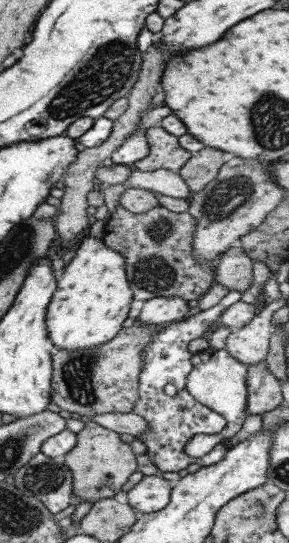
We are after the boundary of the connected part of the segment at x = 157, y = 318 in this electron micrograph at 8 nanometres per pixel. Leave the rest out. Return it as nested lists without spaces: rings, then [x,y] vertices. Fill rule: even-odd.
[[[156,297],[143,301],[137,323],[163,326],[180,320],[189,312],[190,304],[180,297]]]

